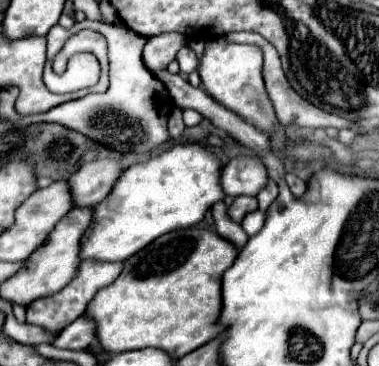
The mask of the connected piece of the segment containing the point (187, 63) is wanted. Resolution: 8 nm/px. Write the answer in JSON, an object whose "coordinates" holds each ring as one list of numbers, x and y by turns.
{"coordinates":[[182,47,180,53,176,55,176,59,180,63,180,73,182,75,190,75,198,67,198,57,190,47]]}

